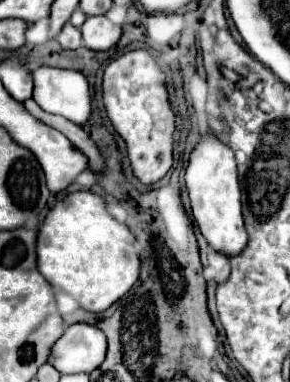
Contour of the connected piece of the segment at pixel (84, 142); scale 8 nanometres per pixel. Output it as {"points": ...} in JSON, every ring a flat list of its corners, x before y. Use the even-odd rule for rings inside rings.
{"points":[[32,98,26,100,24,106,26,106,26,110,28,110,32,116,36,116,36,118,42,120,44,124,48,124,48,126,60,130,66,138,70,138,72,144,74,144,80,152,84,152,84,154,88,156,88,160,90,160,90,168,92,168,94,172,100,172,100,170,104,168,104,162,102,162,100,154,98,154,96,144,90,140,90,136,88,136,88,134,78,126,78,124,74,124,74,122,62,118,62,116,54,116,54,114,44,112,44,110,42,110,42,108,32,100]]}

